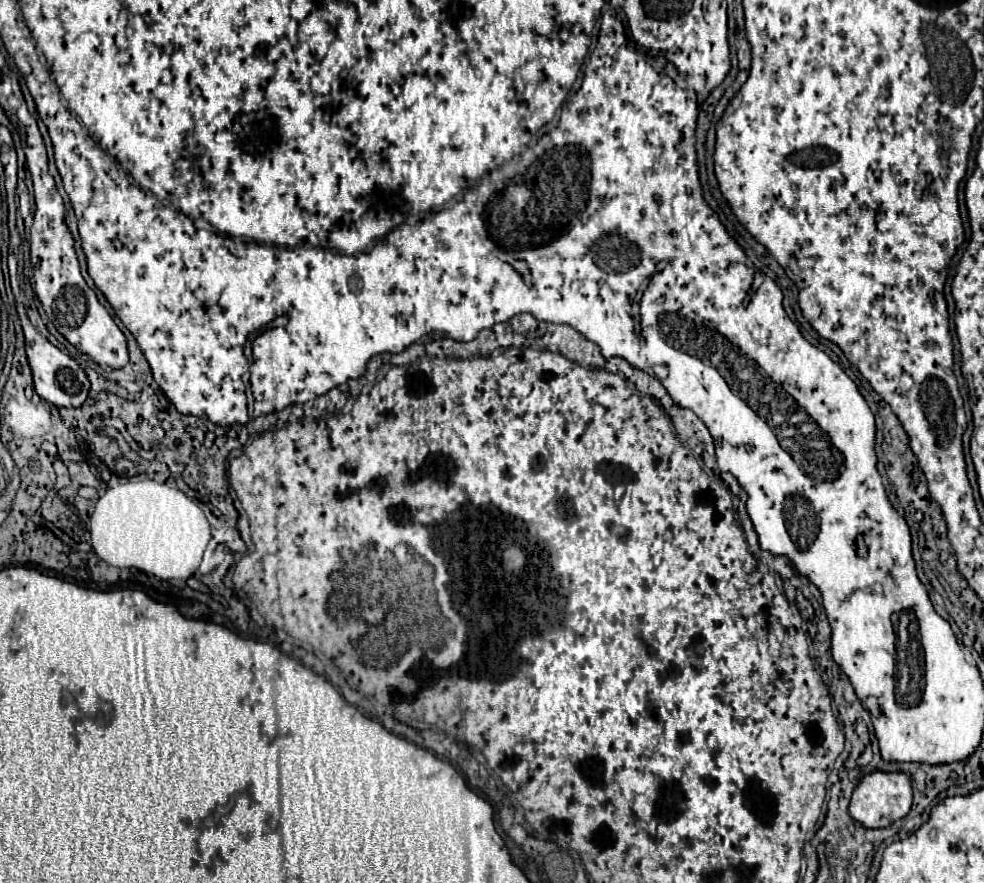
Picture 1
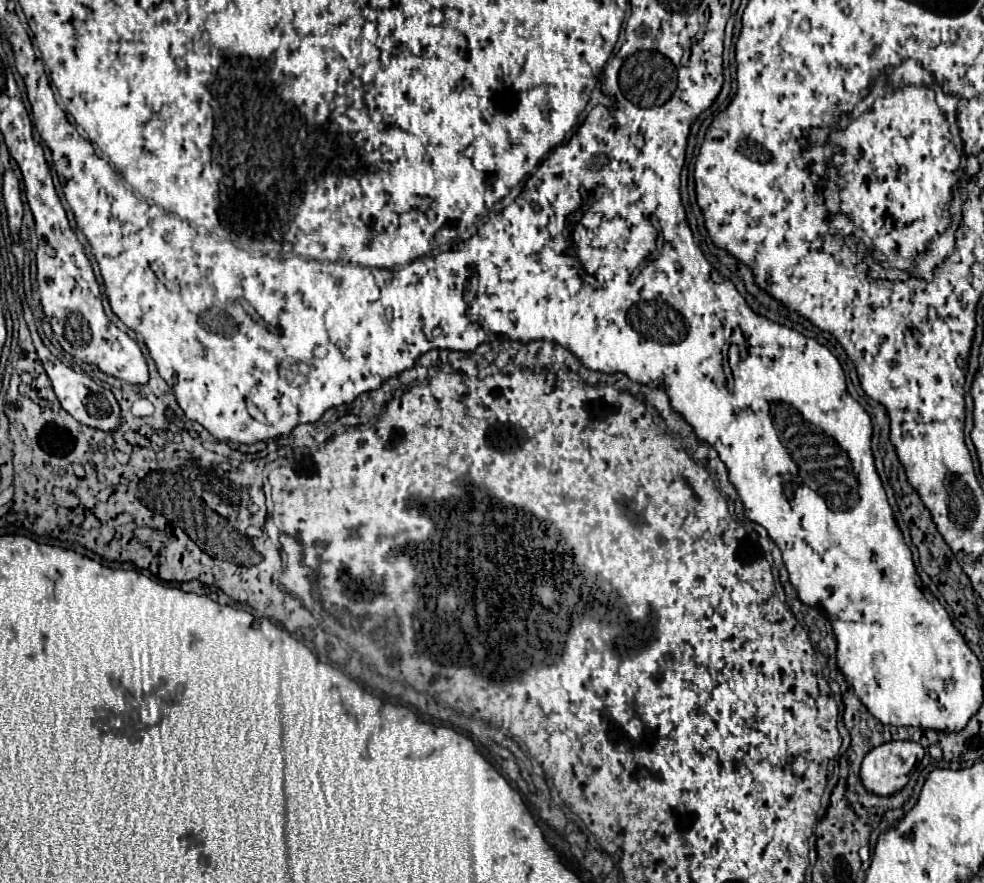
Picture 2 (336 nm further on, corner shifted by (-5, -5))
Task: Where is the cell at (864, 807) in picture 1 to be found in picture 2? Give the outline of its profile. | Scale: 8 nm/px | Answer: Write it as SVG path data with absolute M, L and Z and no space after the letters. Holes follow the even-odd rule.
M892 740L870 750L862 762L860 778L868 792L890 796L906 786L910 770L924 758L924 748L910 740Z

